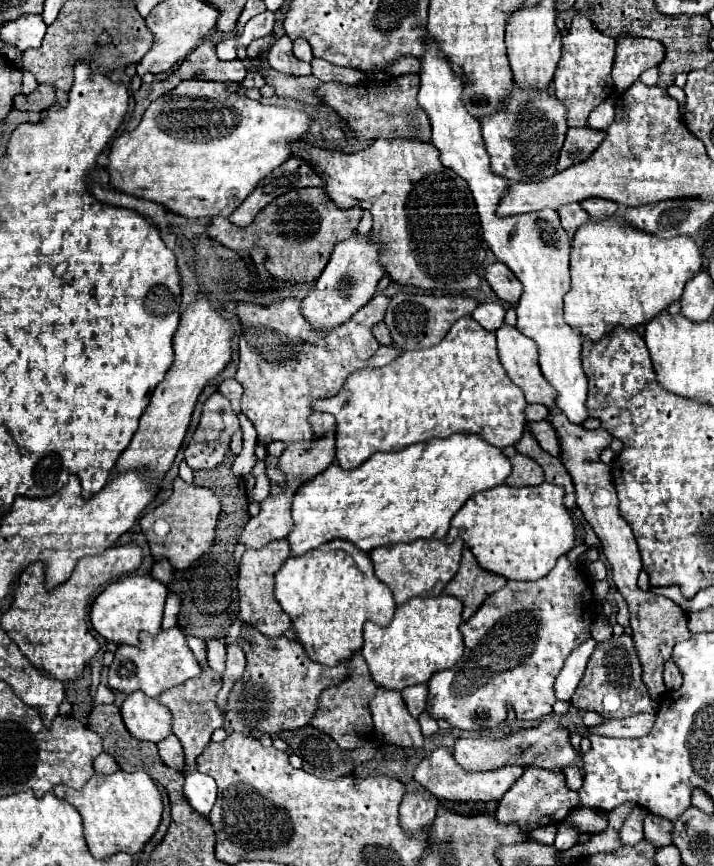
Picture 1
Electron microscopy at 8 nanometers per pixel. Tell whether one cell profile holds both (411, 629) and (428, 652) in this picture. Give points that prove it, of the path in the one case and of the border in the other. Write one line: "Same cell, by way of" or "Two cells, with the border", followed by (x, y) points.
Same cell, by way of (423, 648)

